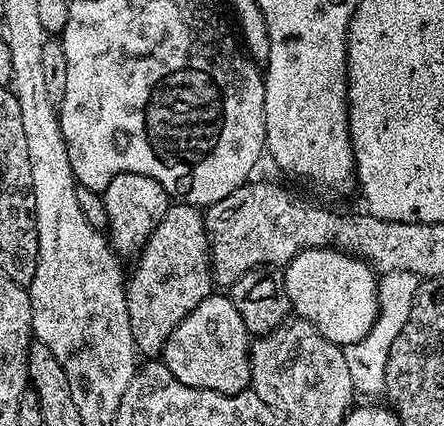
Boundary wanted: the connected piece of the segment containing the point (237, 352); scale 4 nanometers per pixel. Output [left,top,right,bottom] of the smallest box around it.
[161,294,252,396]

